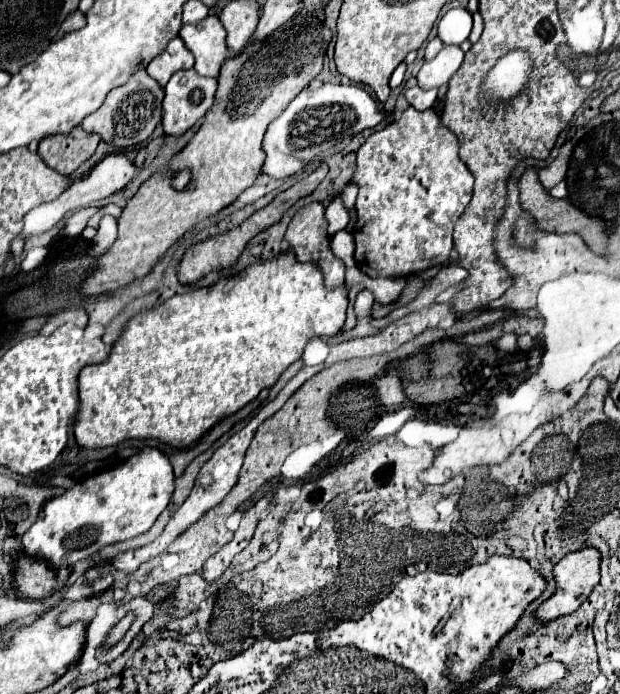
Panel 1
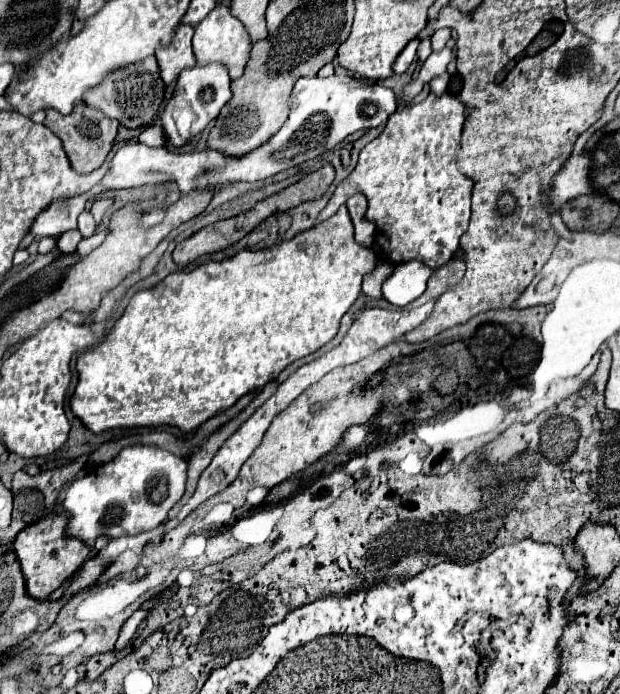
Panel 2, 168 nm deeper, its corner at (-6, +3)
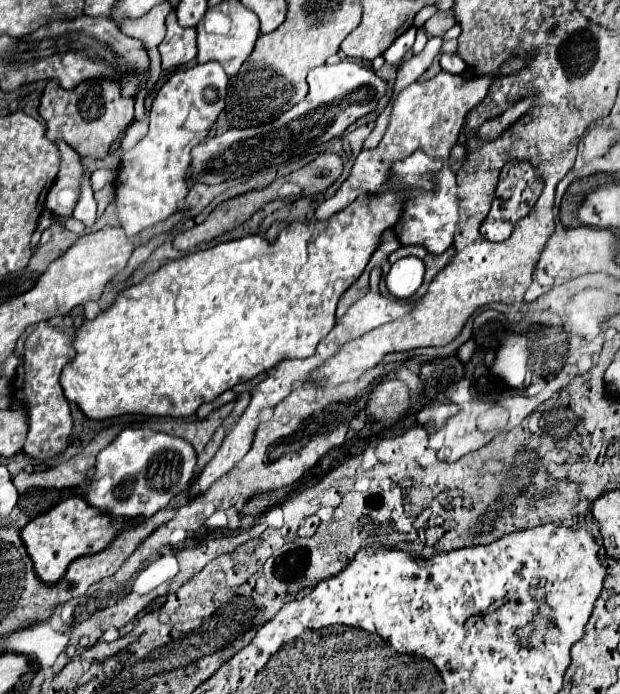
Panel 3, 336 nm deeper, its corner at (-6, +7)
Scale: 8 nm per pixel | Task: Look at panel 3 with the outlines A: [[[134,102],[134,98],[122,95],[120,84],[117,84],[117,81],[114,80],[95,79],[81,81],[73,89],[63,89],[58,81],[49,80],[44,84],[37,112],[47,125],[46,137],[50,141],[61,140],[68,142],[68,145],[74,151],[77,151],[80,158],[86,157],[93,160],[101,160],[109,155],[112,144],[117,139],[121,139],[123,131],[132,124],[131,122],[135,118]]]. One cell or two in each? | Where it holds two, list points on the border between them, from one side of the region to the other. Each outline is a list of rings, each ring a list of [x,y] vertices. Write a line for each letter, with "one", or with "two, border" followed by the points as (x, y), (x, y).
A: one

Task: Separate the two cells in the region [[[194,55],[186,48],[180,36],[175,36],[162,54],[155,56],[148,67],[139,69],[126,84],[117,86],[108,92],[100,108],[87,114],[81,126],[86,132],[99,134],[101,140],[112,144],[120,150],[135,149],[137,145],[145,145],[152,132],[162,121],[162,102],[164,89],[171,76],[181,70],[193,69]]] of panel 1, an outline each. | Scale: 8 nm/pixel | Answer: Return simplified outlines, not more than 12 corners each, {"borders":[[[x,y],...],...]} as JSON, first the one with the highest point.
{"borders":[[[180,36],[145,69],[165,88],[174,73],[193,69],[194,55]],[[139,69],[81,126],[120,150],[147,143],[164,89]]]}

